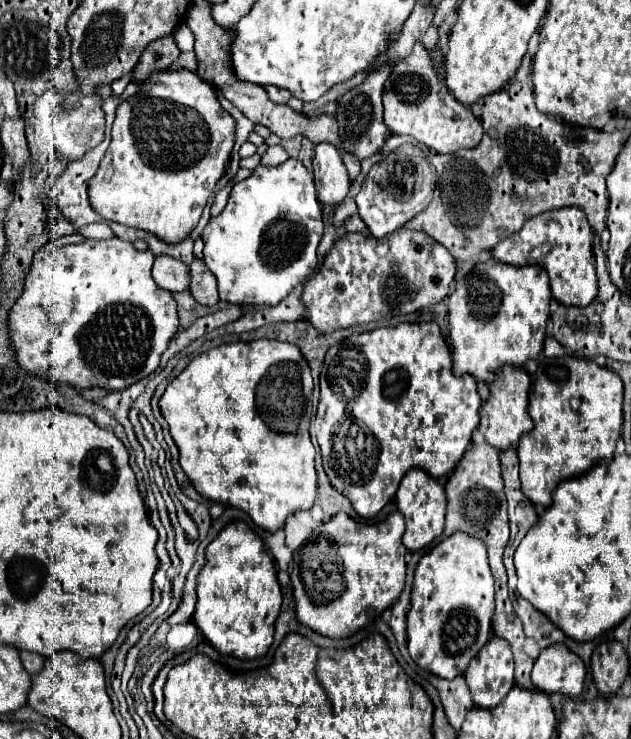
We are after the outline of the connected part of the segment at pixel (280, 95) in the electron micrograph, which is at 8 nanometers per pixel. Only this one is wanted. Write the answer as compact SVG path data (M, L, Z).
M263 86L269 94L269 98L277 104L287 104L287 100L291 98L291 92L289 90L283 90L283 88L277 88L277 86Z

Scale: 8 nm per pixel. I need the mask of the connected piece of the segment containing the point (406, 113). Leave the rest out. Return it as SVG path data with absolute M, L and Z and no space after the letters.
M417 40L407 58L393 64L383 90L383 106L385 124L393 134L413 136L433 152L449 154L461 148L475 148L481 142L481 122L447 90L445 82L437 74L437 68L433 66L433 60L429 58L429 50L421 40Z

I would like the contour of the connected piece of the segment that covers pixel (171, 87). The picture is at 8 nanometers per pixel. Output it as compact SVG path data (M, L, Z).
M189 70L159 72L151 76L135 96L117 106L111 146L87 188L89 202L107 220L155 234L167 244L177 244L197 226L207 198L225 172L233 144L235 120L221 108L213 84Z

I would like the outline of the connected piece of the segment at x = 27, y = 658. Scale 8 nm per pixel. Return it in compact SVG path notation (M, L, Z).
M21 652L21 662L23 662L23 666L25 666L25 670L29 672L29 674L39 674L41 672L41 668L45 666L45 660L47 658L43 658L41 654L35 654L35 652Z

